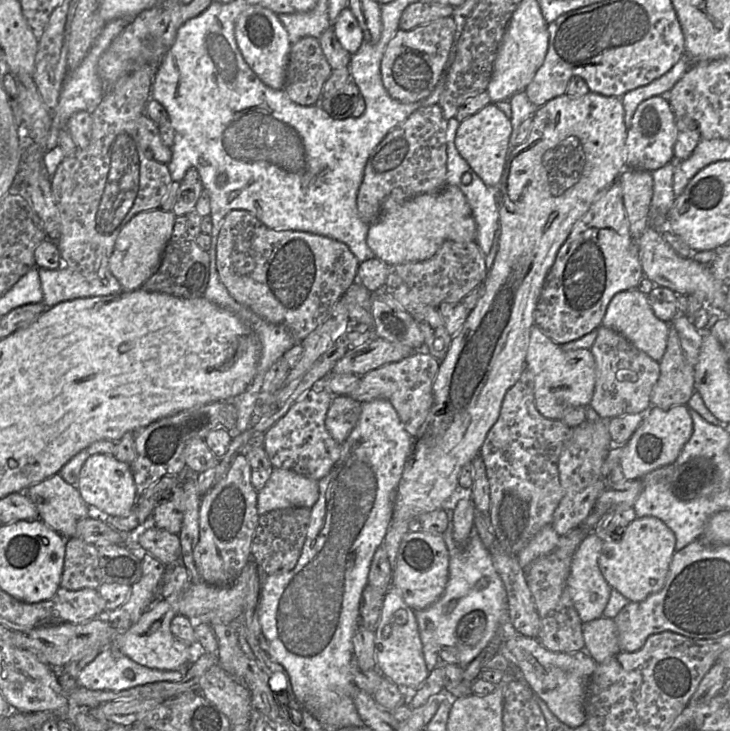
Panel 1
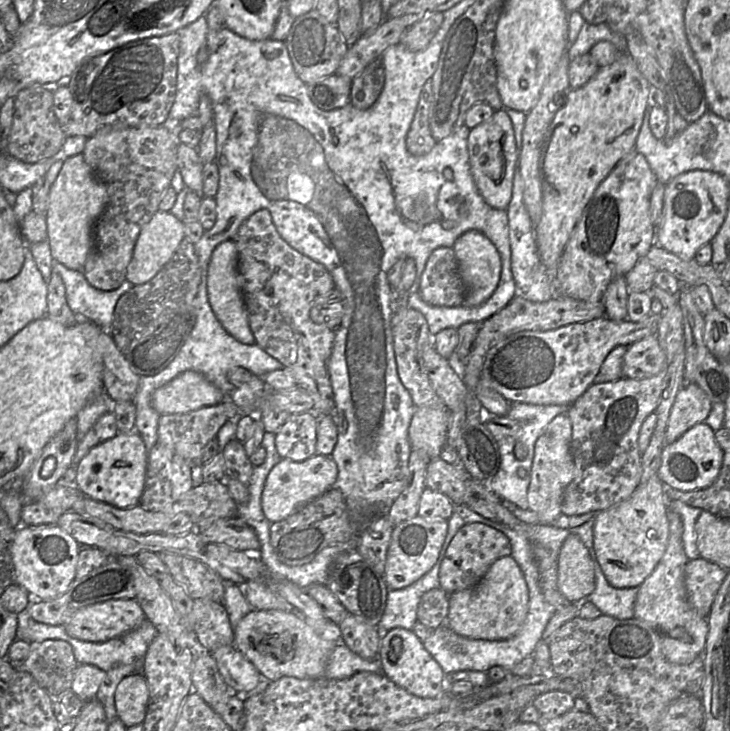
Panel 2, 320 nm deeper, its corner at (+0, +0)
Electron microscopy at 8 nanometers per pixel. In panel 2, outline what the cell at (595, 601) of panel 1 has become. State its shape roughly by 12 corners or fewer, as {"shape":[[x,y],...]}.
{"shape":[[600,564],[594,591],[584,600],[603,615],[634,617],[639,587],[617,589]]}

